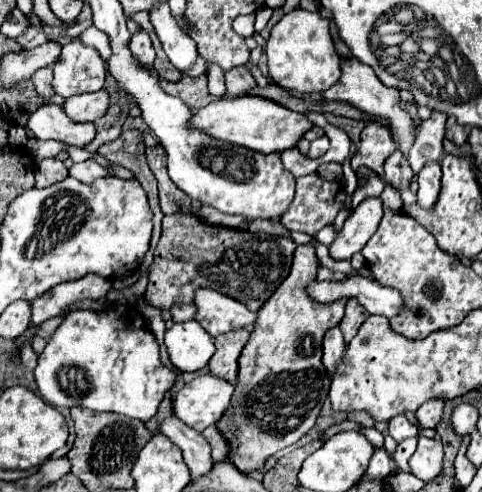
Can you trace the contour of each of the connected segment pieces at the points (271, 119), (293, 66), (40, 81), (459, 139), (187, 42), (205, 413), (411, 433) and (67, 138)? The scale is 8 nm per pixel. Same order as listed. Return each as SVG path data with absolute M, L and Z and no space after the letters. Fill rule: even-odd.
M242 95L242 97L220 97L206 107L198 109L192 119L188 121L188 127L192 131L200 131L204 135L210 135L220 141L228 141L234 145L242 145L260 153L280 153L284 149L296 147L300 141L300 135L312 127L312 123L296 111L290 111L288 107L282 107L276 101L256 97L256 95Z
M294 9L286 13L272 29L266 41L268 71L276 85L298 93L320 93L330 89L340 79L340 55L330 37L330 19L318 11Z
M44 67L42 71L34 73L34 75L30 77L30 81L34 83L38 95L42 95L42 97L50 97L50 95L54 95L52 85L50 85L50 81L52 81L52 67Z
M448 117L448 121L446 121L446 137L448 137L456 147L464 147L464 143L466 143L464 127L460 127L460 125L456 123L456 119L452 119L452 117Z
M156 3L156 7L150 11L150 21L162 41L162 47L164 47L170 63L180 71L190 69L198 57L196 43L192 37L184 35L180 31L180 27L176 27L176 21L172 19L168 5Z
M212 373L196 375L174 397L174 413L188 427L204 431L222 419L230 405L234 387Z
M396 415L396 417L390 419L388 433L394 437L396 443L400 443L400 441L404 441L408 437L416 437L418 435L418 429L404 415Z
M60 105L38 107L28 119L28 129L38 139L56 139L78 147L84 147L96 135L94 123L76 123L68 119Z

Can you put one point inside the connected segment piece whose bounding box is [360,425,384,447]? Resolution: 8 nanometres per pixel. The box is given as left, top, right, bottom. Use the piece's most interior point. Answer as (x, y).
(375, 437)

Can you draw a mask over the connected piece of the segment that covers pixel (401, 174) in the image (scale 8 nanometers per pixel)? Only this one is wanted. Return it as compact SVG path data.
M394 151L388 159L386 159L386 171L384 171L384 183L392 185L394 189L402 191L410 187L410 181L414 179L414 171L408 163L408 159L404 159L404 155L400 155L400 151Z

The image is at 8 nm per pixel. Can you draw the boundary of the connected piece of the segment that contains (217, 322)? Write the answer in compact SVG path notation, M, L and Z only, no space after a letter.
M196 291L196 309L196 321L202 323L212 337L244 329L246 325L252 329L256 323L256 313L218 291Z

